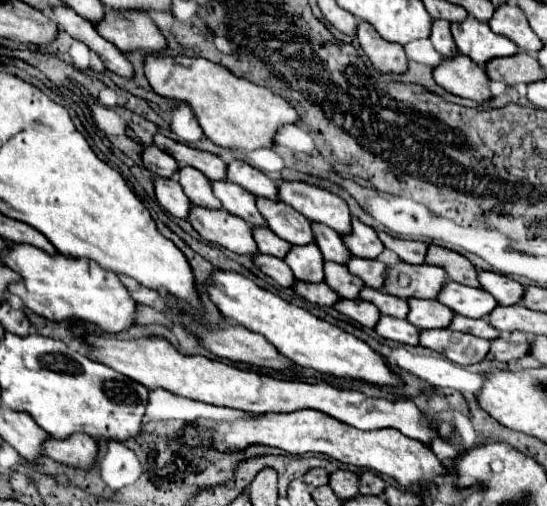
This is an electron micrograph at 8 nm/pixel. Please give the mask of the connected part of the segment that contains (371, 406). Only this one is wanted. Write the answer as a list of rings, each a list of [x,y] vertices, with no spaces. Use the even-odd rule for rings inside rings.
[[[327,384],[327,414],[345,422],[345,424],[351,424],[351,426],[357,426],[361,430],[373,430],[373,428],[397,428],[401,430],[405,436],[409,438],[415,438],[415,440],[421,440],[425,444],[429,444],[437,432],[433,426],[421,426],[421,418],[423,414],[419,412],[419,408],[411,402],[411,400],[399,400],[399,402],[389,402],[389,400],[381,400],[381,398],[369,398],[361,392],[355,392],[355,390],[341,390],[341,388],[335,388],[331,384]]]

